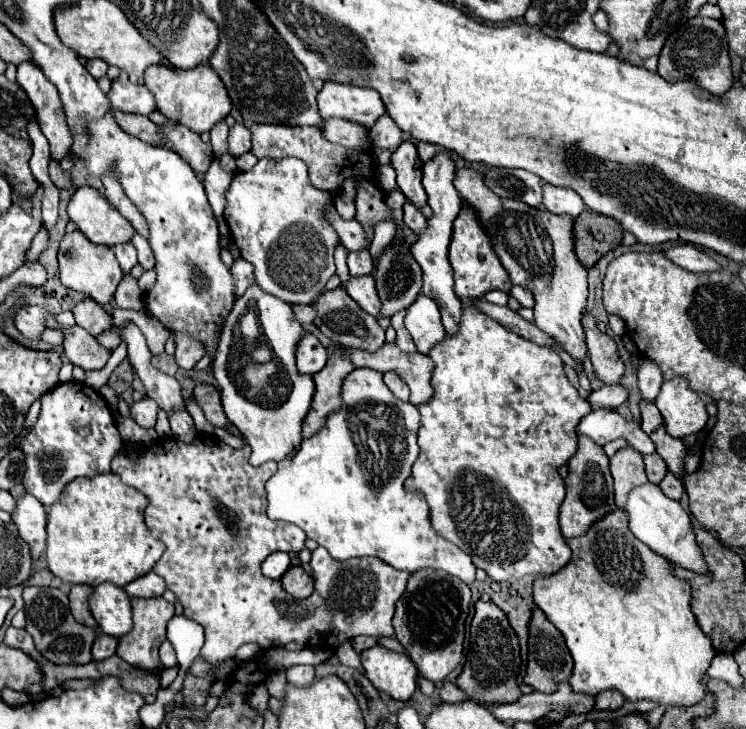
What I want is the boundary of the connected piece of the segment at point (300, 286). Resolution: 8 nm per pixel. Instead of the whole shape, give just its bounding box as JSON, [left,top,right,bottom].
[225,156,337,306]

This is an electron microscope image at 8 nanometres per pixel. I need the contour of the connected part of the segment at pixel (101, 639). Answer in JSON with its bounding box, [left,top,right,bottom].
[93,632,117,660]

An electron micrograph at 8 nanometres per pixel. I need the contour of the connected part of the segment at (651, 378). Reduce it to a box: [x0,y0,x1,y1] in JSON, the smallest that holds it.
[637,358,663,400]

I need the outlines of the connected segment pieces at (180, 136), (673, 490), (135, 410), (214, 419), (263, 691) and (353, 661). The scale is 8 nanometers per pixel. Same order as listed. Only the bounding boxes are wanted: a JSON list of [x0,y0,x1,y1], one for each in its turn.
[[163,126,213,176],[659,472,685,500],[131,398,157,428],[193,384,239,434],[249,685,270,712],[339,642,363,672]]

